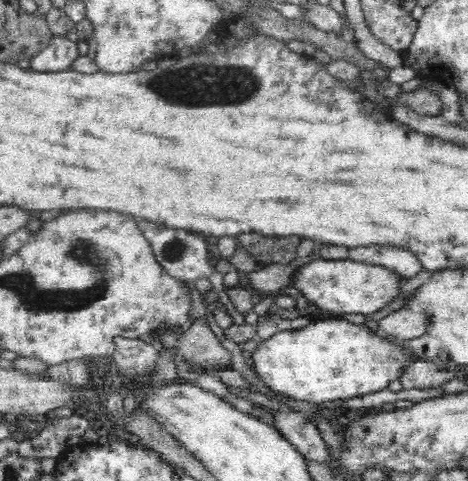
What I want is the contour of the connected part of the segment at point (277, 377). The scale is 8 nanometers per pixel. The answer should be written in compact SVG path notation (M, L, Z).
M324 319L310 321L304 328L297 331L282 331L272 339L259 342L258 348L252 353L255 372L266 385L297 400L306 400L315 404L332 400L347 400L353 396L362 396L370 392L380 392L390 386L390 382L400 380L407 366L422 361L412 350L410 342L404 344L405 338L386 336L368 329L363 324L352 324L352 320Z

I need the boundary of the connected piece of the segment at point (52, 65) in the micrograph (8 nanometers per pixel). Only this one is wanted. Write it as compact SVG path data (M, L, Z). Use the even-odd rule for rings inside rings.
M54 36L50 44L30 58L30 67L38 72L58 72L70 69L74 58L83 51L83 46L67 37Z

